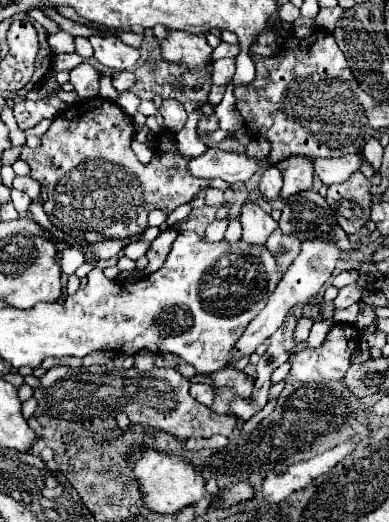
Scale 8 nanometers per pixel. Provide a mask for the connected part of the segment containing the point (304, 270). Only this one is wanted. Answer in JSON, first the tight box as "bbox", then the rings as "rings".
{"bbox":[233,240,341,360],"rings":[[[305,240],[301,242],[301,252],[299,256],[293,260],[293,264],[289,266],[289,270],[285,272],[285,278],[281,280],[281,284],[277,286],[277,290],[271,294],[267,306],[259,312],[259,316],[247,326],[245,334],[241,336],[241,340],[235,344],[233,348],[233,360],[239,360],[241,356],[249,356],[255,352],[255,348],[265,340],[269,338],[279,326],[281,322],[285,320],[287,312],[297,306],[297,304],[305,304],[311,296],[315,296],[323,284],[331,278],[333,270],[335,270],[335,264],[339,260],[339,254],[341,250],[331,242],[331,240]]]}

